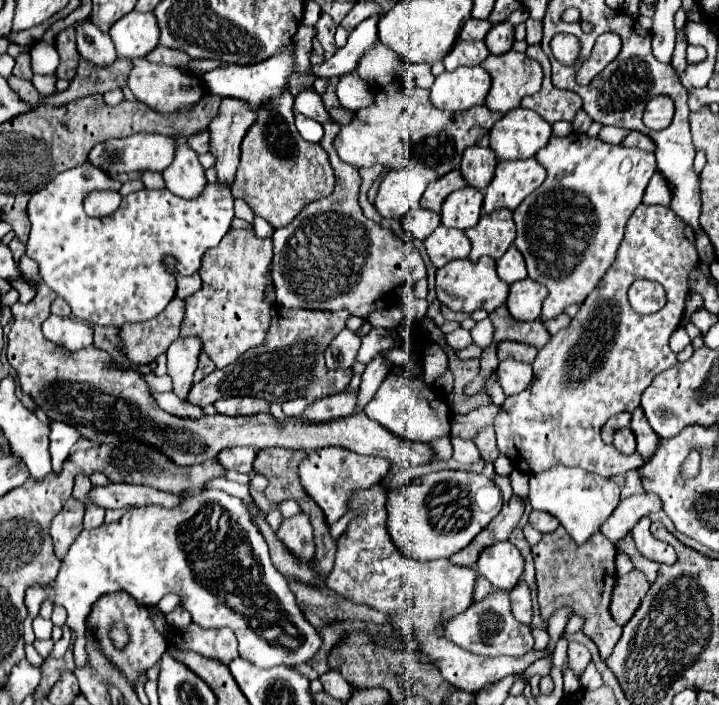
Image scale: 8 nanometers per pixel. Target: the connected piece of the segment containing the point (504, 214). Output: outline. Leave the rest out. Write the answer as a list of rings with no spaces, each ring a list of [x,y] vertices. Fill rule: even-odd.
[[[500,208],[492,214],[482,214],[480,222],[474,228],[466,230],[466,236],[472,242],[472,262],[478,262],[480,256],[490,256],[498,260],[516,238],[512,212],[508,208]]]

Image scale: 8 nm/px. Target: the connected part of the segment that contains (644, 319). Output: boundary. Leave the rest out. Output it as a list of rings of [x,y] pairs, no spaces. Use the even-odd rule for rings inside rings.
[[[640,204],[634,210],[614,264],[584,300],[572,324],[538,352],[530,388],[508,396],[494,420],[498,448],[510,460],[516,452],[512,464],[518,470],[536,474],[564,464],[610,478],[644,464],[637,452],[624,456],[604,444],[600,428],[620,412],[634,412],[654,376],[678,364],[668,340],[682,322],[686,296],[690,296],[690,272],[698,264],[694,230],[676,212],[660,204]],[[640,278],[662,284],[668,296],[666,306],[652,316],[636,316],[628,304],[626,292]],[[582,344],[588,350],[582,350]]]

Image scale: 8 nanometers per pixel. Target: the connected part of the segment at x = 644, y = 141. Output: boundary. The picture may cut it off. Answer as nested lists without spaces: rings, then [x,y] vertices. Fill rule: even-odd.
[[[642,132],[628,134],[626,140],[622,142],[622,146],[634,146],[634,148],[640,148],[640,150],[646,150],[646,152],[654,152],[654,142]]]

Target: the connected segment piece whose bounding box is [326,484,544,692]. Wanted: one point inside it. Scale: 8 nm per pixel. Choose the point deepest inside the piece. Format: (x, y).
(368, 569)

